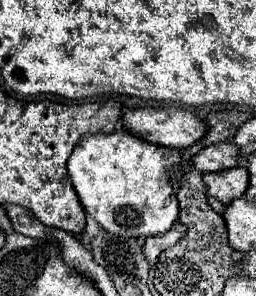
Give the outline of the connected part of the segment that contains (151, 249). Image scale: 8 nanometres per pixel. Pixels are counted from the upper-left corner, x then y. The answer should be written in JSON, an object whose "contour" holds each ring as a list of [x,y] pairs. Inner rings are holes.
{"contour":[[[175,224],[169,232],[161,234],[161,236],[153,236],[153,238],[147,238],[145,244],[143,244],[143,256],[145,260],[149,262],[149,266],[153,268],[157,264],[157,258],[159,254],[169,248],[171,244],[175,244],[181,236],[185,234],[185,228],[181,228],[181,224]]]}

